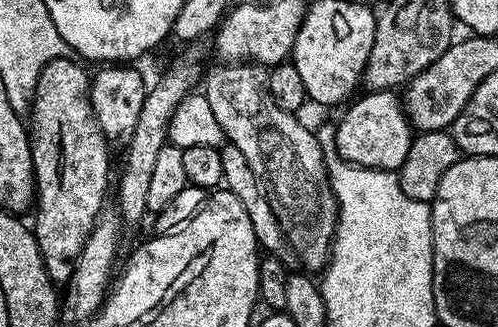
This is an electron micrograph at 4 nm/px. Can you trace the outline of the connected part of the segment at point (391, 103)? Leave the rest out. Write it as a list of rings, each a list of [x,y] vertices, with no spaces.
[[[391,90],[368,91],[363,95],[367,96],[360,95],[340,118],[339,124],[334,125],[335,151],[339,153],[340,160],[346,160],[348,164],[398,173],[413,139],[413,129],[407,113],[403,111],[403,101]]]

